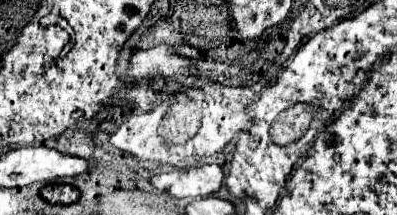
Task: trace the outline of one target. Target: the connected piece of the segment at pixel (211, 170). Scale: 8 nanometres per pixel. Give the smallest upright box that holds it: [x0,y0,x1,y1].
[151,164,223,198]

